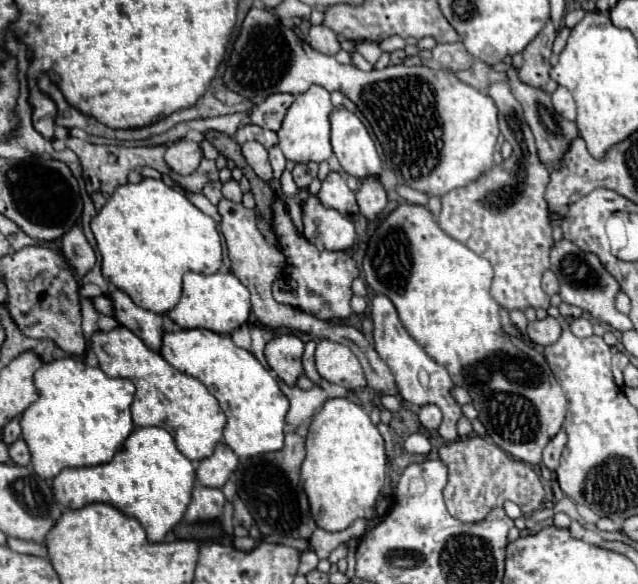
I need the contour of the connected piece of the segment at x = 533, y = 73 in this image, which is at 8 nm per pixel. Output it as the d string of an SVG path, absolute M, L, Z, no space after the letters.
M549 22L537 36L535 40L523 50L523 66L519 68L519 80L523 84L529 84L533 88L541 88L549 94L555 92L557 84L549 78L549 58L551 58L551 46L555 40L557 32L555 26Z

